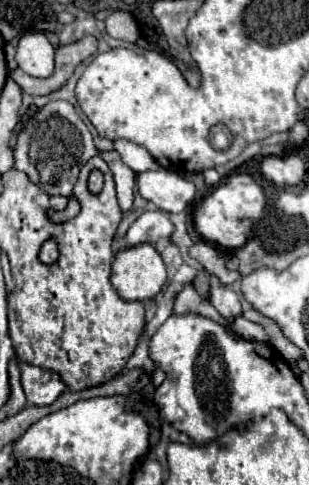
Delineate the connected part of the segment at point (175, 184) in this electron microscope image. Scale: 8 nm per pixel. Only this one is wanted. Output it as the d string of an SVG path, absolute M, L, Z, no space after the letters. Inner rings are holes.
M168 169L138 173L138 193L166 213L184 211L190 205L194 191L190 181Z

